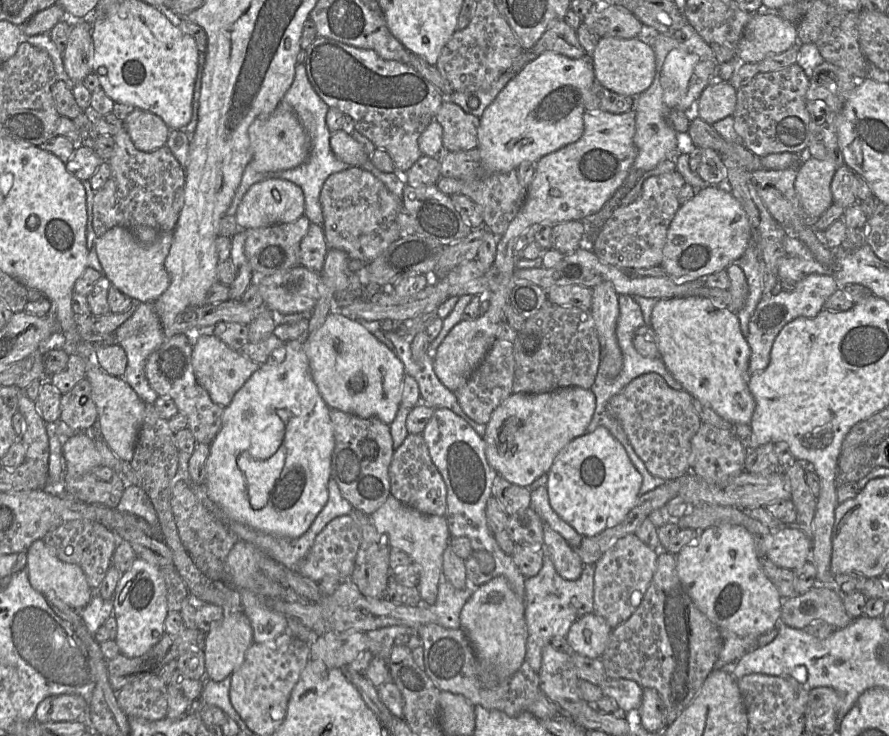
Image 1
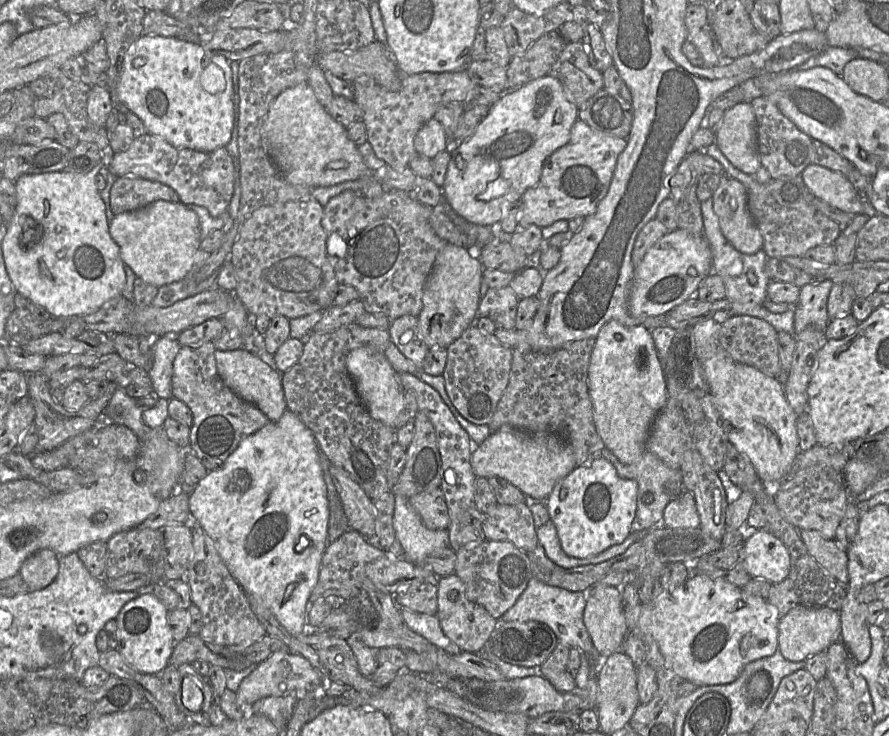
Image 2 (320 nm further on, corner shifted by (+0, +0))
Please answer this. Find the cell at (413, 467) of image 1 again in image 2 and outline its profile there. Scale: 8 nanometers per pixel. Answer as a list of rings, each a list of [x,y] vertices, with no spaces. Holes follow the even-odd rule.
[[[441,488],[416,494],[409,498],[409,502],[426,528],[430,530],[448,528],[448,507]]]

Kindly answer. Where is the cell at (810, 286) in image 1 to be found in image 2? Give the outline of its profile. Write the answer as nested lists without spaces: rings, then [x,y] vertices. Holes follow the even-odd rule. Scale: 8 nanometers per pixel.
[[[831,280],[815,285],[807,284],[800,288],[799,299],[794,307],[794,335],[798,335],[808,326],[815,326],[825,332],[829,317],[827,302],[833,286]]]

